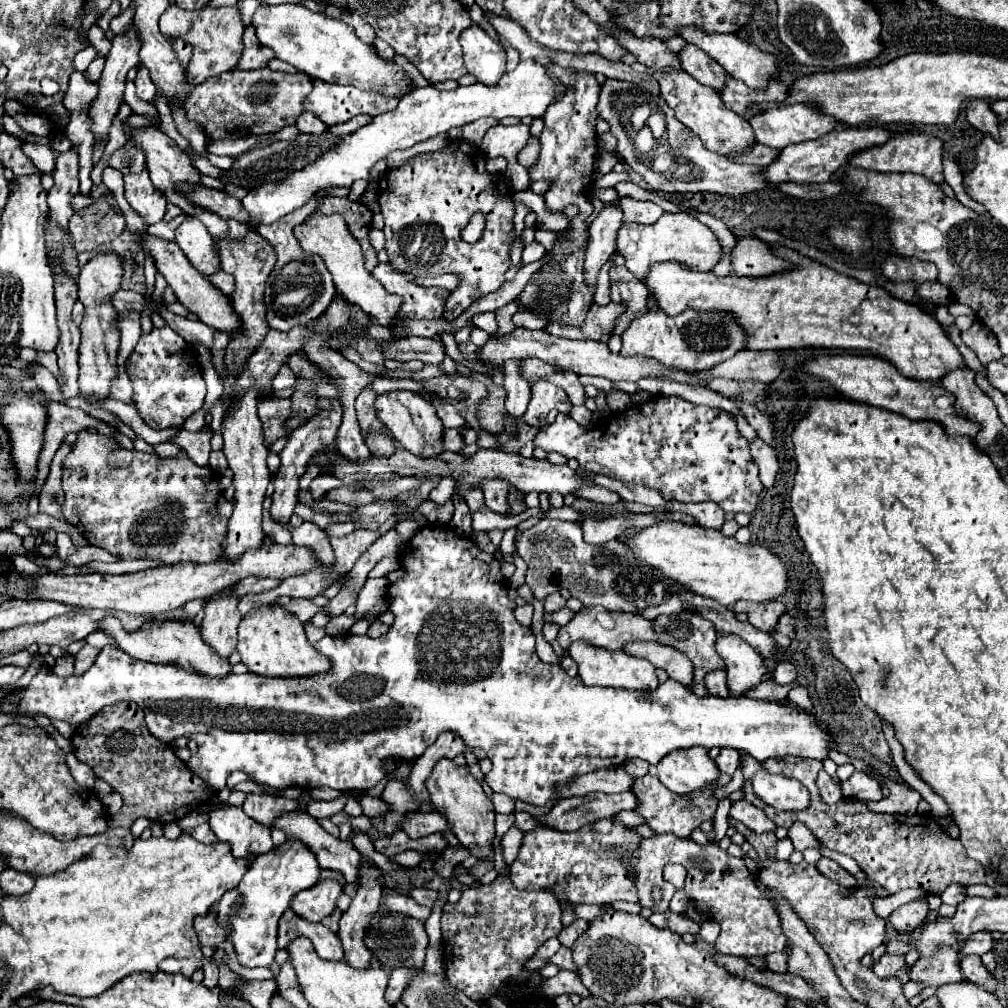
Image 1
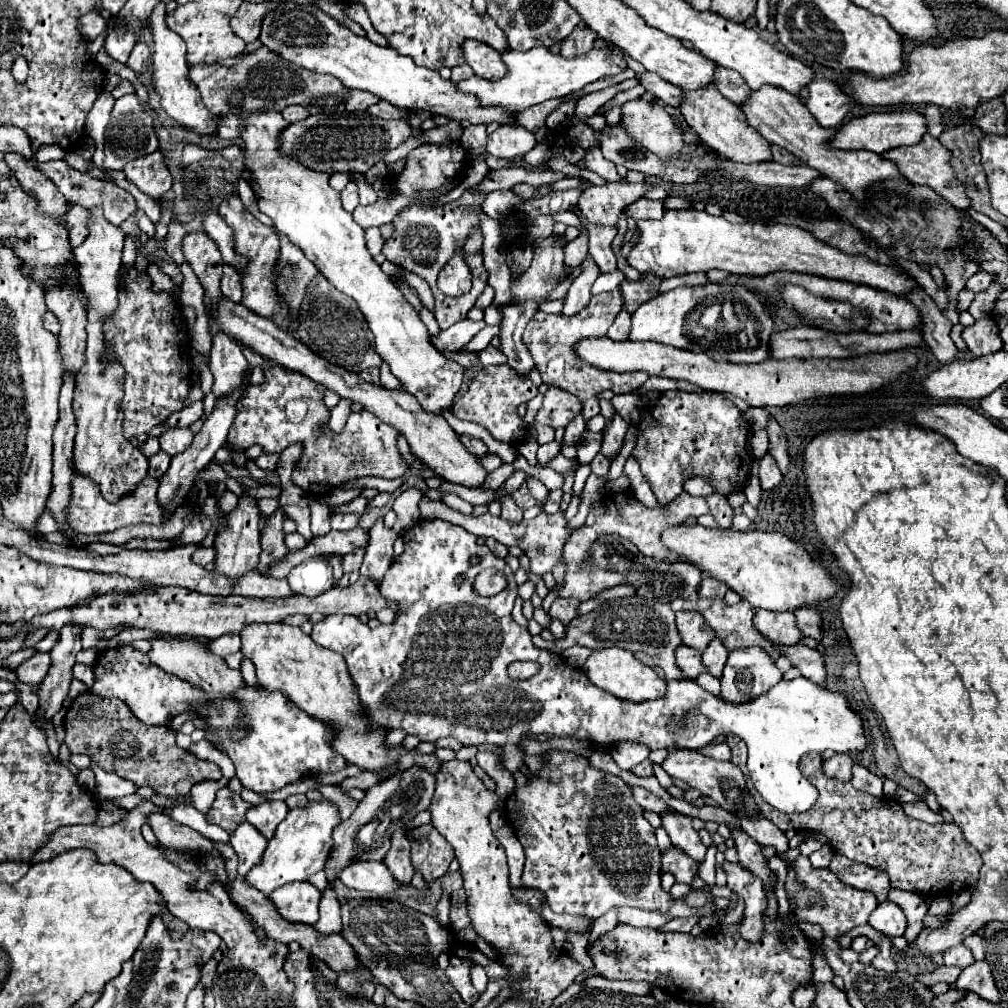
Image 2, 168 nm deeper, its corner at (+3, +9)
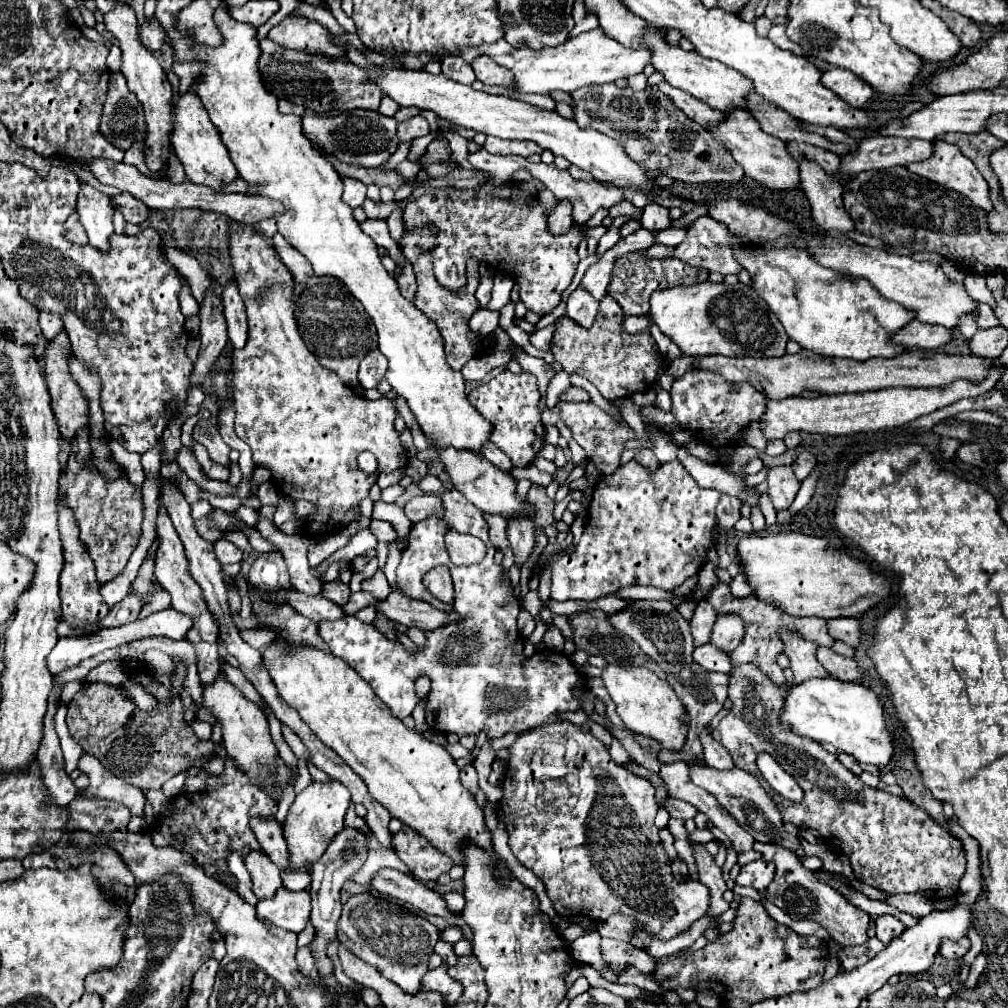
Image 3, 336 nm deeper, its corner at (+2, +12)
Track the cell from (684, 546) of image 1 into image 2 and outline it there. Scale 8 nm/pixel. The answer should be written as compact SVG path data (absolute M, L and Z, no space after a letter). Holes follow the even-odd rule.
M679 525L675 529L665 529L661 539L671 551L685 555L689 563L707 575L725 581L729 589L737 591L757 609L795 611L799 607L815 607L841 589L841 583L835 581L823 565L815 563L799 543L783 533Z

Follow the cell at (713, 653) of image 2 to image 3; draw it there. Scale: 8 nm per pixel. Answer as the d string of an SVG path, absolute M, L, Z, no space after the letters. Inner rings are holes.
M722 616L716 620L712 630L712 646L720 648L726 654L732 654L732 650L742 640L742 620L734 616Z

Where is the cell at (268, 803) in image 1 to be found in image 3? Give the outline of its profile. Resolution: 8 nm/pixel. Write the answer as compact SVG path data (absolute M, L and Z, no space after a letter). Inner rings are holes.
M252 818L250 828L256 834L262 850L270 856L270 860L280 866L280 870L286 868L286 842L282 838L282 824L274 818Z

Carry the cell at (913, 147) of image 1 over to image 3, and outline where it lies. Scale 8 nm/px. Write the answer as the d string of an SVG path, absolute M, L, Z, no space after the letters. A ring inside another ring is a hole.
M936 138L936 140L932 142L932 154L930 154L930 158L924 160L924 162L912 162L912 164L908 164L906 168L908 168L910 172L914 172L914 174L926 178L926 180L938 182L940 186L946 186L946 188L950 188L950 190L954 190L954 192L966 196L974 206L978 206L978 208L982 208L982 210L986 210L986 212L992 210L992 202L990 202L990 198L988 198L988 184L986 184L986 180L984 180L982 174L976 170L976 166L970 162L970 158L966 158L966 156L958 150L958 146L954 146L954 144L948 144L948 142L940 140L940 138Z

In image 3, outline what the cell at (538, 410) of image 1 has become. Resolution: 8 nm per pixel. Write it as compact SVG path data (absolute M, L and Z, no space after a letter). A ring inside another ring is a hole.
M558 402L556 404L562 422L572 430L574 440L586 450L586 456L596 464L600 474L612 474L618 468L620 454L624 450L624 442L628 438L634 438L634 432L630 426L620 424L616 418L612 418L608 412L600 410L594 402Z

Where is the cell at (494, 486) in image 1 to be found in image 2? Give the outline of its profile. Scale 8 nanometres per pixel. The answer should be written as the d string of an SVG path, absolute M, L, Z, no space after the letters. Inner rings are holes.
M503 497L501 505L503 505L503 513L501 513L503 519L507 519L511 523L517 523L519 519L523 519L523 511L515 505L515 501L511 497Z

